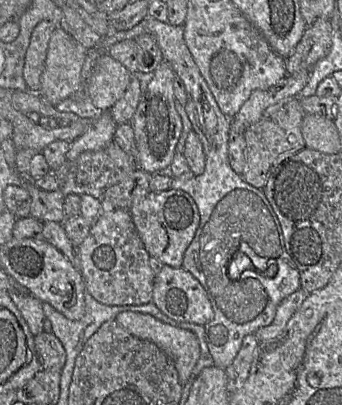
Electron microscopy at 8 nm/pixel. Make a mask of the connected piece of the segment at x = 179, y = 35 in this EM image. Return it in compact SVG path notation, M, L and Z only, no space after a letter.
M147 16L139 24L125 31L112 31L104 36L97 47L98 51L108 53L108 49L124 39L134 39L141 34L155 37L166 61L185 87L187 100L185 112L191 122L192 131L196 133L205 154L205 169L198 176L191 178L173 178L172 190L186 192L194 200L200 222L195 236L186 249L182 268L191 273L206 290L214 311L213 319L204 325L205 338L214 365L225 370L236 357L244 337L254 334L258 329L272 323L278 305L290 294L300 289L299 271L291 265L286 252L284 237L277 216L266 198L263 189L248 184L233 171L228 160L229 133L232 118L223 114L217 102L200 74L193 56L184 40L184 27L173 26Z

